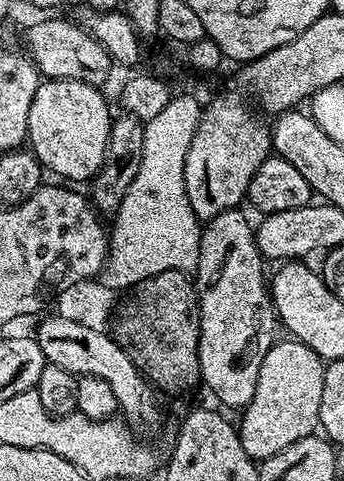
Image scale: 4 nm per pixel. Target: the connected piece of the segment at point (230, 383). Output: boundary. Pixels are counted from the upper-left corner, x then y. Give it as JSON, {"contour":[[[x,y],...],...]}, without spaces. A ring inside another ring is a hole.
{"contour":[[[236,208],[221,212],[221,216],[211,219],[202,227],[197,267],[201,382],[215,393],[217,401],[237,408],[247,407],[253,400],[253,392],[257,392],[257,376],[261,376],[261,360],[265,360],[265,352],[269,352],[269,348],[277,341],[275,304],[271,300],[270,289],[265,288],[265,274],[263,278],[265,259],[258,246],[256,227],[241,211],[242,209]]]}

